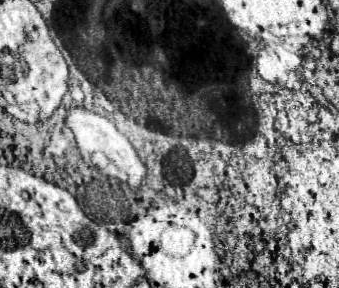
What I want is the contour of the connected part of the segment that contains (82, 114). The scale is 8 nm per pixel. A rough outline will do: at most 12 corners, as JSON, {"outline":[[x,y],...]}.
{"outline":[[82,106],[66,124],[102,174],[138,188],[146,166],[106,116]]}

